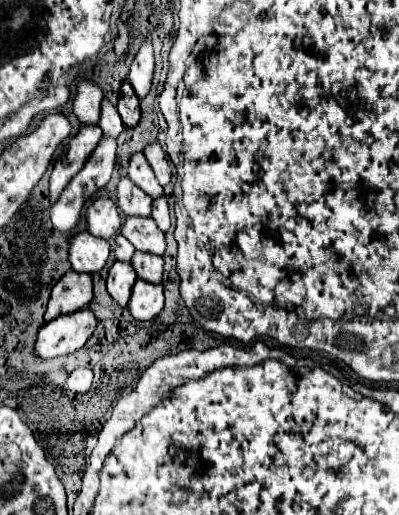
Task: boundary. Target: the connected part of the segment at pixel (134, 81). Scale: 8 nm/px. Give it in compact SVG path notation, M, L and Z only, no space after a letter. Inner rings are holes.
M144 44L140 48L140 52L136 54L130 74L128 74L128 82L132 84L136 96L142 100L150 88L152 88L152 78L154 78L154 54L152 54L152 44Z

